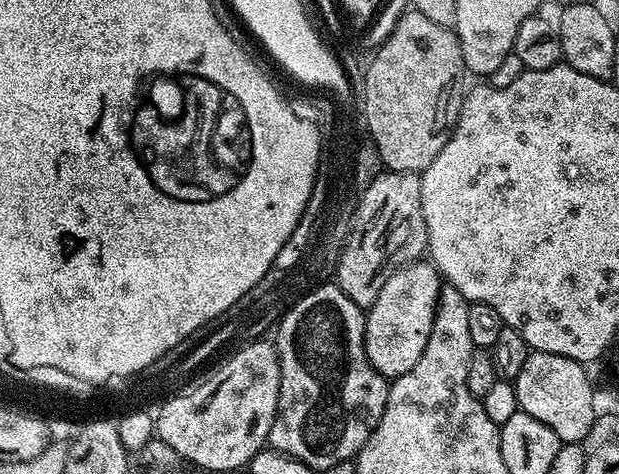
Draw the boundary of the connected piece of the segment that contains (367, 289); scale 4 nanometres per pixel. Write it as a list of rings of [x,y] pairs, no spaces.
[[[381,172],[363,187],[362,193],[360,203],[354,206],[351,230],[336,263],[334,282],[356,306],[367,308],[378,300],[378,292],[382,292],[384,265],[391,258],[397,258],[400,264],[417,261],[427,251],[428,233],[422,216],[420,174]]]

